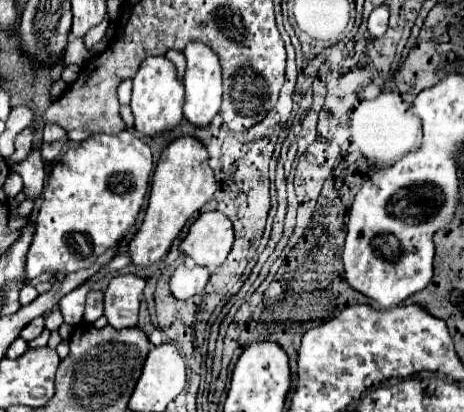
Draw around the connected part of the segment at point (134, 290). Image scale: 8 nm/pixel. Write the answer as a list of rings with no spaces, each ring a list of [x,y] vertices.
[[[116,275],[104,291],[104,317],[114,329],[136,327],[138,305],[144,291],[144,279],[136,275]]]

